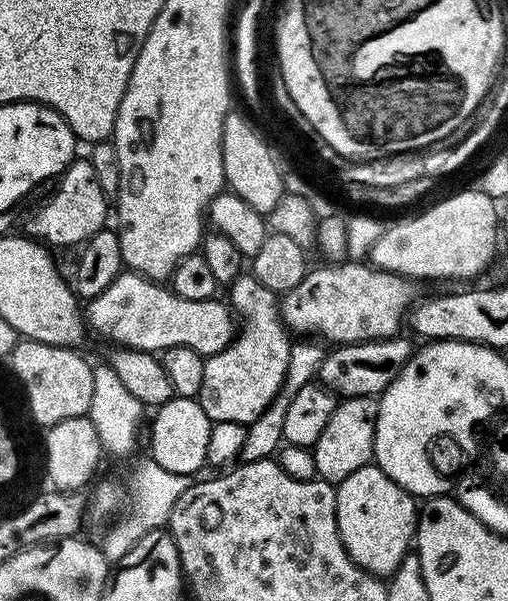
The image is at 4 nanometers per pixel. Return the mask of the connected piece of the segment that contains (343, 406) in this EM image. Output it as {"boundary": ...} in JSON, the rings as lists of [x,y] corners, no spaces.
{"boundary":[[[370,396],[341,398],[337,402],[334,413],[330,413],[330,421],[326,421],[326,429],[322,429],[314,448],[316,473],[319,478],[335,485],[350,477],[354,469],[362,469],[373,462],[377,406],[377,400]]]}

